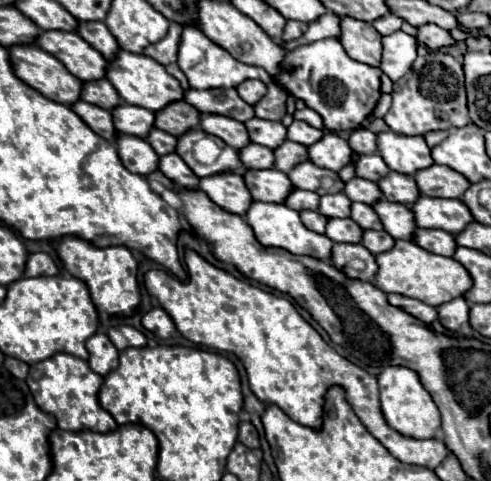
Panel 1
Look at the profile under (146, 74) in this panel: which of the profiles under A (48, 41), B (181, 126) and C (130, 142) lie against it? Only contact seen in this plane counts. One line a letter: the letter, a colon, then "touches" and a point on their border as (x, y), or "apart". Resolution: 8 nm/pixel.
A: touches (107, 69)
B: touches (169, 104)
C: apart

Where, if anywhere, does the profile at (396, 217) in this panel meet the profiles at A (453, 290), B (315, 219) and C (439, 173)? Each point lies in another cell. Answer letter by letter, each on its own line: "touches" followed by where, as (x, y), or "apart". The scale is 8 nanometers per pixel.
A: touches (405, 239)
B: apart
C: apart

